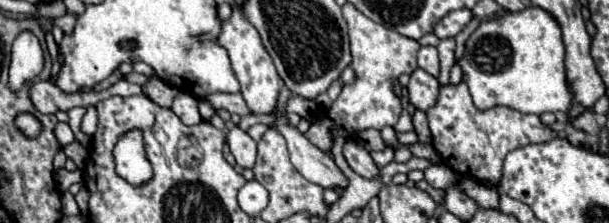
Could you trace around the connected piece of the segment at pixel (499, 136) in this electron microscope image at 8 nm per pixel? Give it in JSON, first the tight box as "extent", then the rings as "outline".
{"extent":[427,79,557,185],"outline":[[[463,79],[459,85],[449,83],[439,87],[437,103],[429,107],[427,117],[433,135],[433,147],[443,165],[451,167],[461,177],[491,185],[497,185],[501,181],[503,159],[509,151],[515,151],[517,147],[525,147],[529,143],[547,143],[549,139],[557,137],[557,133],[551,127],[543,125],[537,115],[525,115],[513,111],[511,107],[491,107],[489,111],[477,109]]]}

